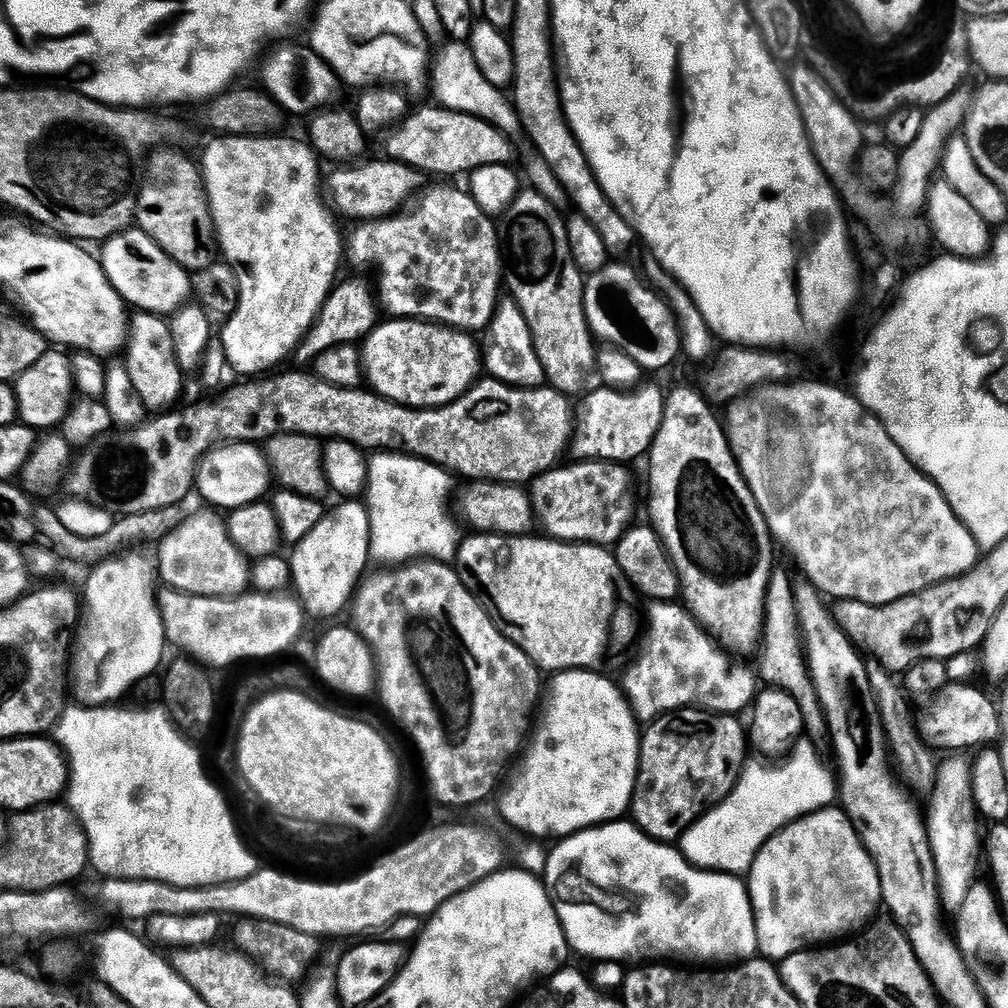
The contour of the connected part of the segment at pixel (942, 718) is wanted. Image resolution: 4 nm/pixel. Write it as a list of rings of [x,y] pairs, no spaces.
[[[949,682],[931,697],[930,703],[932,703],[932,721],[929,722],[928,729],[923,730],[922,739],[933,749],[976,750],[1001,739],[999,736],[1002,735],[1002,729],[997,705],[978,689],[971,688],[968,684]]]

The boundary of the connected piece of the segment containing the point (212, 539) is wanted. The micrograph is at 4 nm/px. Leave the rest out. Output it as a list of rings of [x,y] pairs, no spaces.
[[[193,511],[183,522],[160,541],[160,576],[165,580],[169,589],[185,592],[187,596],[218,596],[221,598],[235,598],[243,596],[250,588],[250,564],[245,556],[234,546],[228,533],[225,517],[219,511]]]

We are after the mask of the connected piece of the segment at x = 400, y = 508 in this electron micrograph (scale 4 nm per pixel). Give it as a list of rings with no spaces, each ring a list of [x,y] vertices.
[[[377,453],[369,461],[367,509],[370,514],[370,552],[376,562],[400,566],[430,559],[450,562],[455,559],[462,535],[450,514],[451,473],[436,464],[405,453]]]

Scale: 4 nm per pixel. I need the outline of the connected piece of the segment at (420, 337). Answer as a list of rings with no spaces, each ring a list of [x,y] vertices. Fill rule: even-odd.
[[[388,318],[385,321],[385,324],[384,321],[377,323],[362,344],[366,380],[377,396],[395,404],[406,404],[409,408],[440,408],[444,404],[453,404],[477,383],[480,370],[482,372],[482,352],[476,349],[472,341],[475,339],[467,331],[407,318]]]

